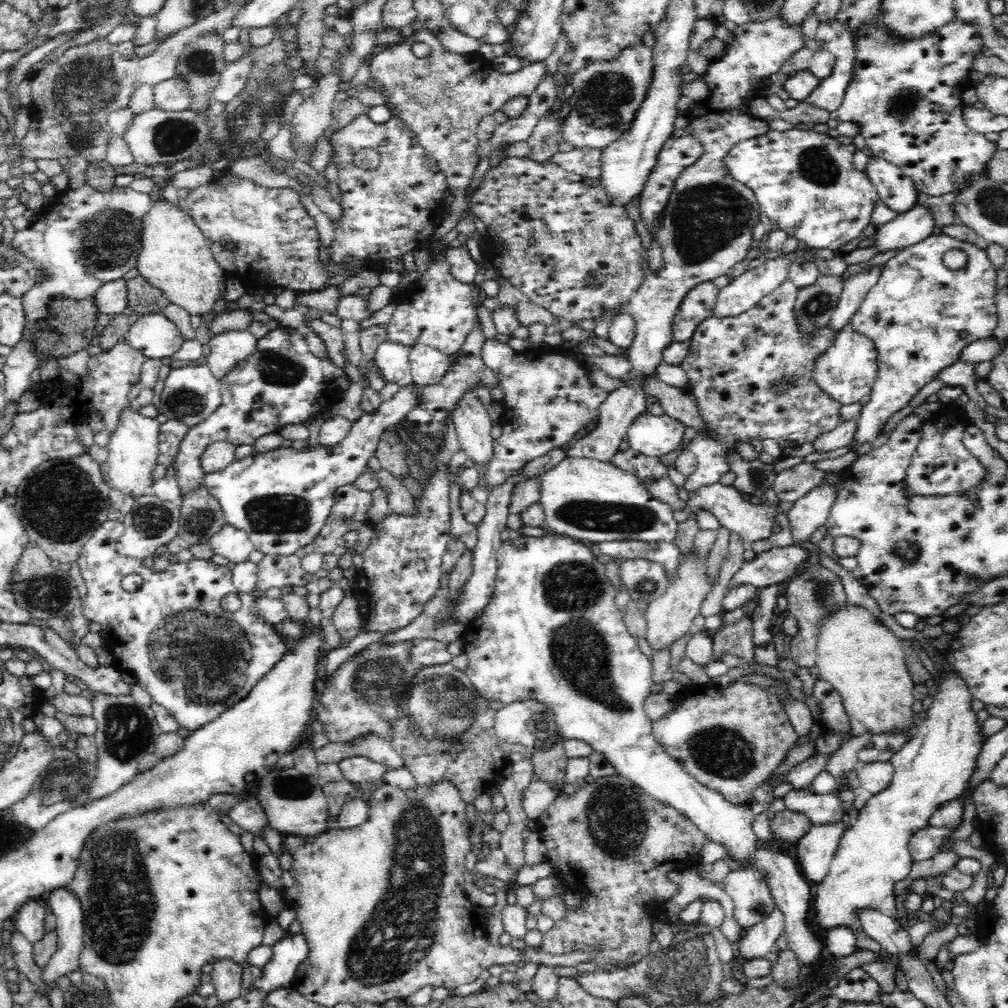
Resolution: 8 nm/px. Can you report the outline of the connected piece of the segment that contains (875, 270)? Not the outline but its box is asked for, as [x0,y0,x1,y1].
[828,266,883,334]

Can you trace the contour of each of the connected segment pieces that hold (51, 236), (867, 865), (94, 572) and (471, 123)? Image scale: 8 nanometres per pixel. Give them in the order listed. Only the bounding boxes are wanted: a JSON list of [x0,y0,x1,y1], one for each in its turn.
[[2,183,155,404],[813,663,985,961],[77,518,288,731],[366,28,546,192]]

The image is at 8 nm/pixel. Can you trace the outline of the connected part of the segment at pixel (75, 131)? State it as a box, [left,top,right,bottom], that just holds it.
[20,4,245,161]

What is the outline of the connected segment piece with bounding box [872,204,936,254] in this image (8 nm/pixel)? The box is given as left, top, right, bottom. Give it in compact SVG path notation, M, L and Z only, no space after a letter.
M916 204L908 212L896 216L892 222L878 227L872 246L878 249L877 254L886 254L890 250L901 251L931 236L935 226L931 209Z

